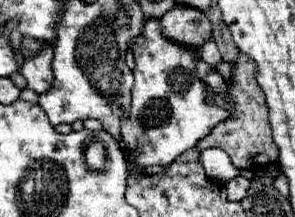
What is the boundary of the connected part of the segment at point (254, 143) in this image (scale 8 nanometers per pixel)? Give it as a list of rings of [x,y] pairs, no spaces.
[[[239,54],[237,64],[233,66],[233,84],[229,86],[229,94],[235,100],[235,108],[229,108],[215,92],[211,94],[213,102],[219,102],[223,108],[227,108],[231,112],[229,120],[217,124],[205,138],[201,138],[201,142],[197,144],[197,150],[207,150],[207,148],[221,148],[229,154],[231,162],[235,168],[251,168],[251,170],[259,170],[267,164],[275,164],[277,162],[277,146],[271,138],[271,126],[269,126],[269,118],[267,118],[267,104],[265,104],[265,94],[261,90],[261,86],[255,80],[255,64],[249,62],[249,58],[245,54]]]

